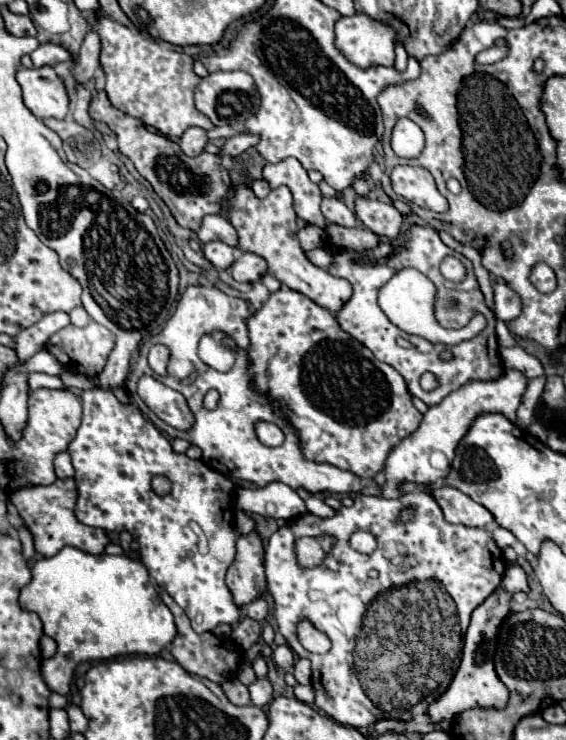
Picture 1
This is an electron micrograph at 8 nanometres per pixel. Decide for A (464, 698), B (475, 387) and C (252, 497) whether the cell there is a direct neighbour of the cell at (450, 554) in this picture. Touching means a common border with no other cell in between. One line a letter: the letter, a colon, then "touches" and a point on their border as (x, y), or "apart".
A: touches (477, 606)
B: touches (389, 498)
C: touches (298, 516)

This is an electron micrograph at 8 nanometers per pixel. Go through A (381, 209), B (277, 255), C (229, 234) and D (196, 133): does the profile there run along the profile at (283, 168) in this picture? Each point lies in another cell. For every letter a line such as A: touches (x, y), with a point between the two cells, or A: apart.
A: apart
B: touches (291, 197)
C: apart
D: apart

